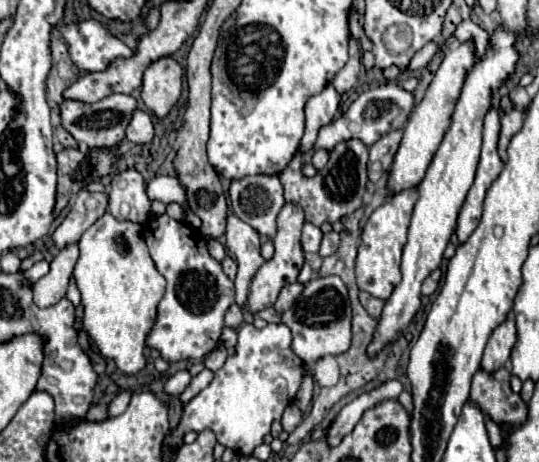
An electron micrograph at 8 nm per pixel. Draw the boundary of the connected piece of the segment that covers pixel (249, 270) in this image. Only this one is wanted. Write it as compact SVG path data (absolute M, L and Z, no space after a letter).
M230 214L226 226L226 248L238 262L238 276L234 280L236 304L244 306L248 300L248 286L258 268L264 264L264 258L260 256L260 236L252 226Z

